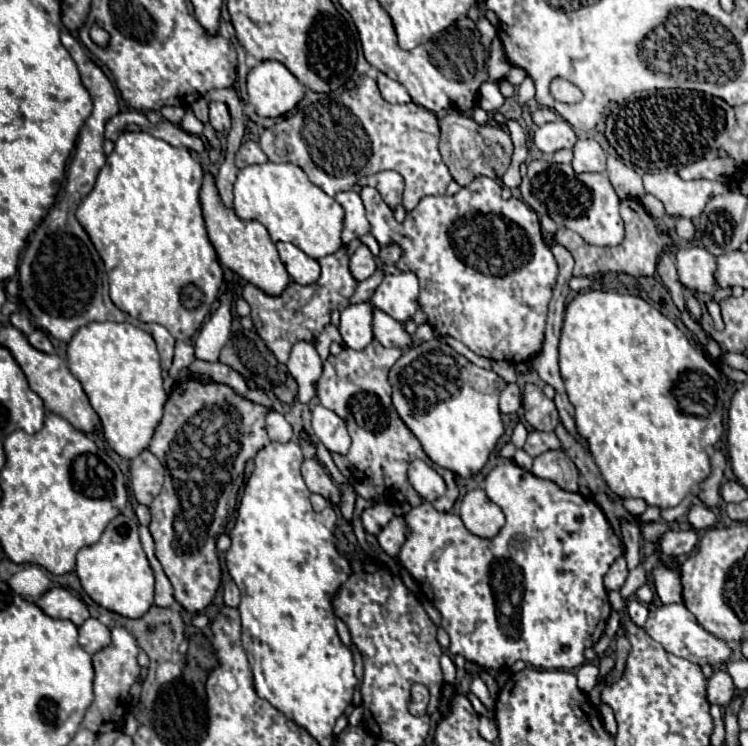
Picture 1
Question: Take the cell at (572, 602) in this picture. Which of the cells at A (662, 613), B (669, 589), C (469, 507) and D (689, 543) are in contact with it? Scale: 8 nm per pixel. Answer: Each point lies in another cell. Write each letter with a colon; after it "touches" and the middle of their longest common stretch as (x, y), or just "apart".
A: apart
B: apart
C: touches (498, 507)
D: apart

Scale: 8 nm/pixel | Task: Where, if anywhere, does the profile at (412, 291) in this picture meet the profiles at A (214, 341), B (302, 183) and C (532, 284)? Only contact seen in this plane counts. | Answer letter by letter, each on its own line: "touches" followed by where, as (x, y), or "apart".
A: apart
B: apart
C: touches (418, 283)

